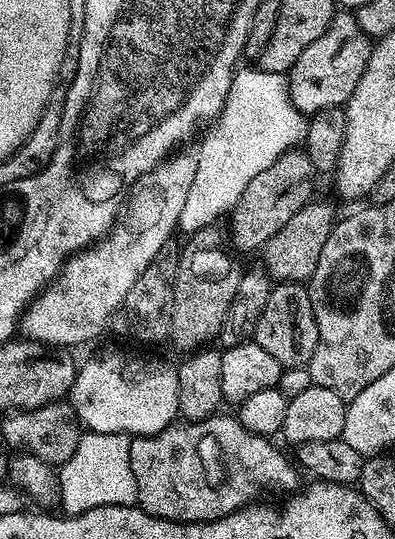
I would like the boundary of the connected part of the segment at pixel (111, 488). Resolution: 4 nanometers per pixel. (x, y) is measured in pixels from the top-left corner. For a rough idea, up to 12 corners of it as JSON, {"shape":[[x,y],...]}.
{"shape":[[85,431],[59,465],[65,516],[136,504],[132,440]]}

